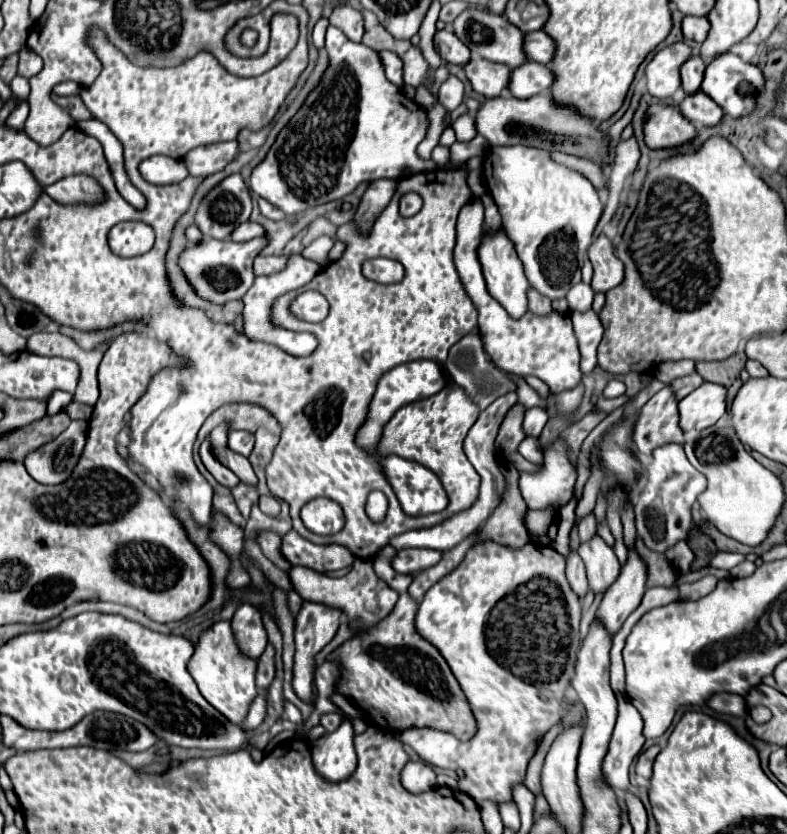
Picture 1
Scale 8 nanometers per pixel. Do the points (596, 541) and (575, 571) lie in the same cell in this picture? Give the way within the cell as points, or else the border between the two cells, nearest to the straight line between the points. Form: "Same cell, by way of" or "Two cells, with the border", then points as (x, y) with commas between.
Two cells, with the border (577, 551), (578, 555), (583, 559), (583, 564), (585, 564), (586, 566), (589, 589)

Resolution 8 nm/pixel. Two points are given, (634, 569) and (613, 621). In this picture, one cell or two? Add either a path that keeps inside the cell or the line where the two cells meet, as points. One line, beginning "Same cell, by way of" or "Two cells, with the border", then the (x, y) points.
Same cell, by way of (625, 596), (616, 608)

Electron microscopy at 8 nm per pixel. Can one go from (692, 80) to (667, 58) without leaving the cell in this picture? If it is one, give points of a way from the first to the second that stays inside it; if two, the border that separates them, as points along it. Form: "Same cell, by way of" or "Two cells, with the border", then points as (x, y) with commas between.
Two cells, with the border (681, 91), (682, 78), (680, 71), (682, 70), (682, 65), (697, 52)

